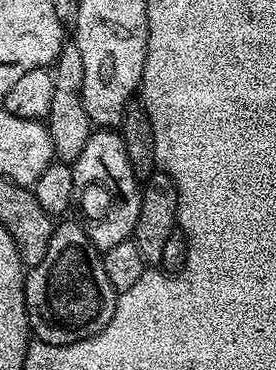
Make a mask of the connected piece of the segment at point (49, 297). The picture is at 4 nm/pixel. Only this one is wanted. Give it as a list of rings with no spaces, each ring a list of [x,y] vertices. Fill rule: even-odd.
[[[79,220],[63,221],[53,228],[46,259],[31,266],[24,278],[24,302],[31,336],[51,345],[78,343],[100,333],[110,323],[110,315],[114,315],[118,296],[106,275],[101,250],[92,246]]]

